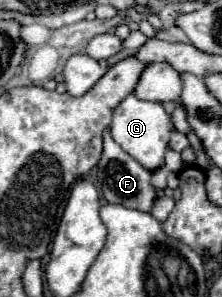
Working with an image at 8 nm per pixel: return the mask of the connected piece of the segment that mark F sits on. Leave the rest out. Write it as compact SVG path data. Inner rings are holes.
M104 131L104 153L102 153L102 159L98 163L98 181L100 181L100 187L102 187L104 199L108 203L114 203L114 205L122 205L122 207L128 207L128 209L150 213L152 203L156 199L156 189L154 189L150 179L152 179L152 173L148 169L144 169L128 153L124 153L114 143L114 139L110 137L110 131Z

